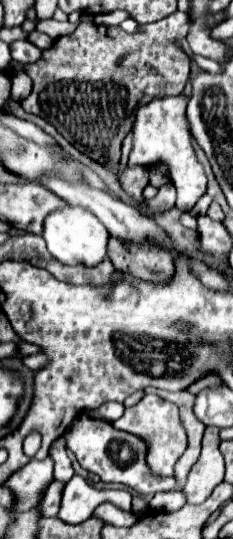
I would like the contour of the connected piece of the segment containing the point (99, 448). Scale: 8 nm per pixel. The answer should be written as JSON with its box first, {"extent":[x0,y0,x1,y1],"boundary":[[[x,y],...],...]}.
{"extent":[64,414,176,496],"boundary":[[[80,414],[70,424],[64,438],[66,436],[68,436],[66,446],[72,448],[76,460],[80,462],[80,466],[84,470],[88,470],[88,472],[98,474],[102,478],[102,482],[126,484],[132,490],[136,490],[138,494],[142,494],[142,496],[158,494],[158,492],[170,492],[170,490],[176,488],[176,478],[174,476],[156,476],[148,468],[148,464],[146,464],[148,442],[144,438],[136,436],[136,434],[116,430],[106,420],[96,420],[96,418],[88,418],[86,414]]]}

